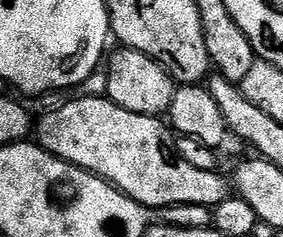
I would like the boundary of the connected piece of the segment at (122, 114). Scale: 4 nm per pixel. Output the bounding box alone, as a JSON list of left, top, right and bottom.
[34,96,230,210]

